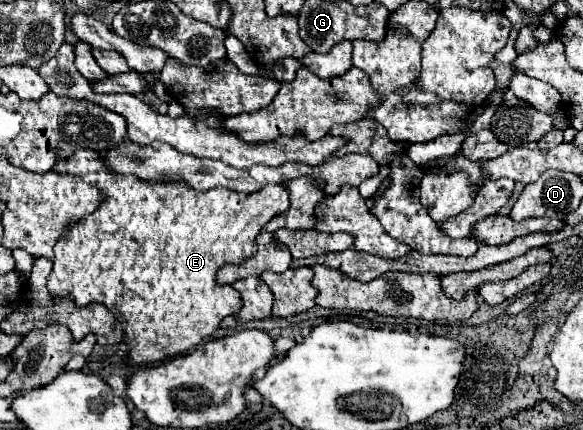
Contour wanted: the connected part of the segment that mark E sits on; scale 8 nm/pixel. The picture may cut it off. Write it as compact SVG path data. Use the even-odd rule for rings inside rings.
M80 150L74 156L70 156L68 160L60 158L56 168L56 172L72 172L74 176L84 176L84 180L88 180L90 184L96 184L98 188L102 188L108 196L106 200L100 204L100 208L96 212L92 212L92 216L86 216L84 220L80 220L78 224L72 224L72 228L68 228L64 240L60 240L60 244L56 244L54 248L54 268L52 274L48 278L48 292L54 300L64 298L64 296L72 296L72 302L78 308L88 306L90 302L100 302L104 304L114 318L122 324L124 328L124 338L122 342L128 346L128 362L132 364L148 364L148 362L162 362L166 358L174 358L178 354L182 354L184 350L194 348L196 344L200 344L204 338L208 338L218 326L220 322L230 316L230 314L238 314L242 308L242 300L240 294L232 288L232 286L220 286L216 284L216 270L222 268L224 264L242 264L248 256L252 256L252 252L256 252L256 236L260 234L260 230L280 212L288 210L288 192L284 192L284 186L280 184L268 184L268 188L262 188L260 192L254 192L252 196L248 194L238 194L238 192L228 192L228 188L212 188L208 192L192 192L190 188L186 188L184 184L148 184L142 180L130 178L130 176L116 176L116 172L108 172L104 160L94 154L92 150Z

